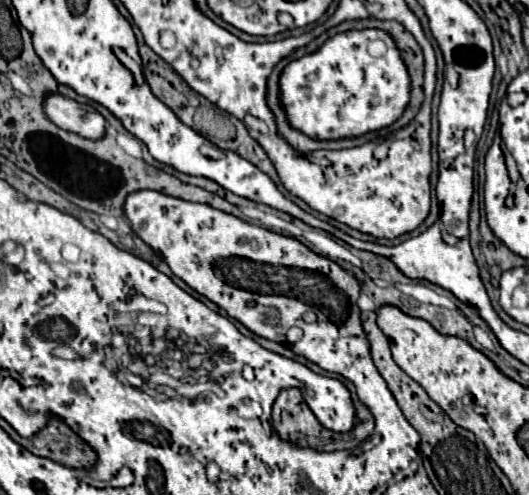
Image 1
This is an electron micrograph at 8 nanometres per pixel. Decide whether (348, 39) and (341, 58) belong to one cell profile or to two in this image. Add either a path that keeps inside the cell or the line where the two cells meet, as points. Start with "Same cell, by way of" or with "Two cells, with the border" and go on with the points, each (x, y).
Same cell, by way of (337, 45)

